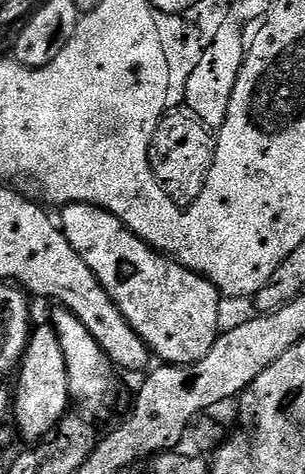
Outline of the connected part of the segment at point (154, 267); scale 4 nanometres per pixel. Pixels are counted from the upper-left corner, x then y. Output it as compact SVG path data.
M69 203L62 208L57 222L63 228L65 237L73 249L93 269L97 281L113 297L117 309L129 321L129 325L147 342L147 348L151 350L156 360L172 367L184 367L190 363L201 361L213 349L213 341L217 341L220 332L217 323L218 303L221 298L217 288L208 281L206 275L198 275L196 271L190 271L180 265L169 255L162 251L156 251L150 247L141 237L137 237L123 222L113 213L109 213L100 207L94 207L88 203Z

